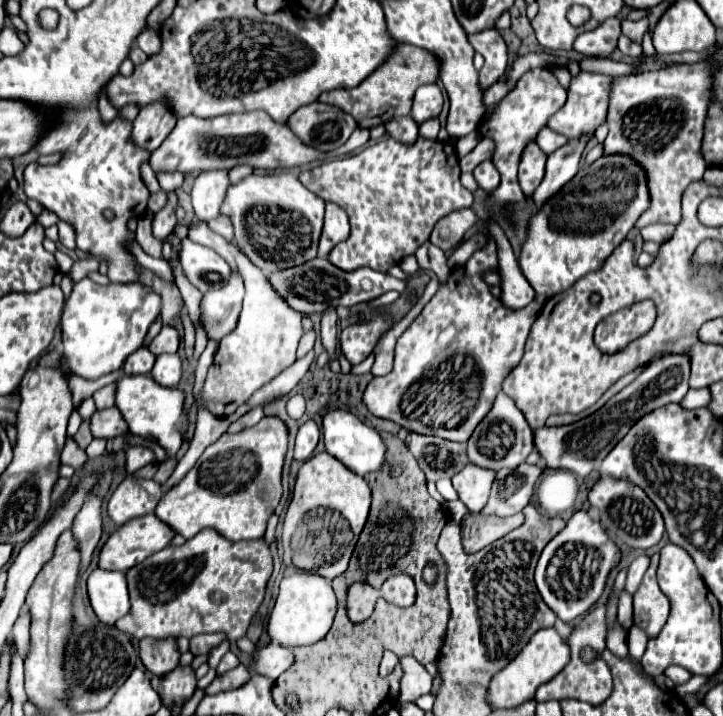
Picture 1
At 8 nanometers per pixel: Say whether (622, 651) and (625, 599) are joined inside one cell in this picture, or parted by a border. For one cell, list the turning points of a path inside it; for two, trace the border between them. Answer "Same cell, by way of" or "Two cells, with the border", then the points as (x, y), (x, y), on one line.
Two cells, with the border (617, 596), (618, 602), (616, 621), (619, 623), (619, 626), (621, 626), (621, 628), (625, 630), (626, 633)

